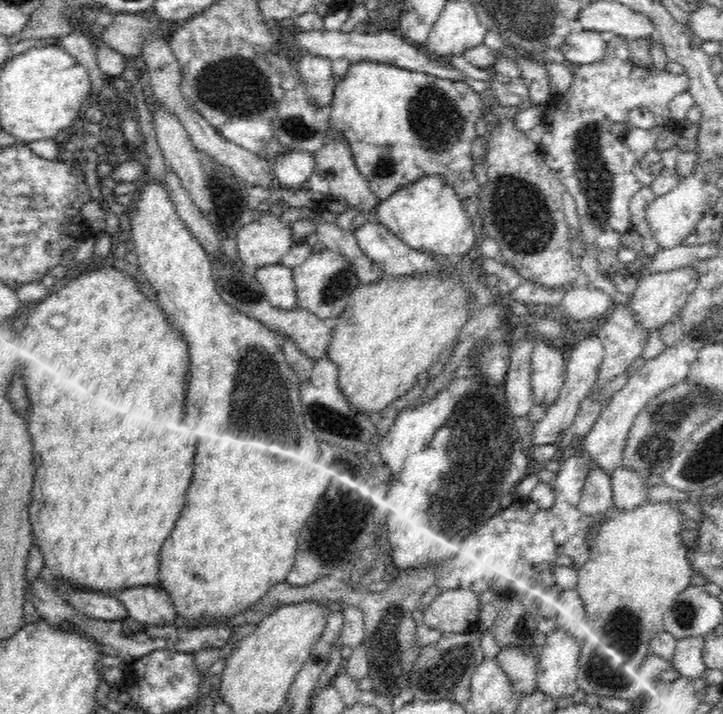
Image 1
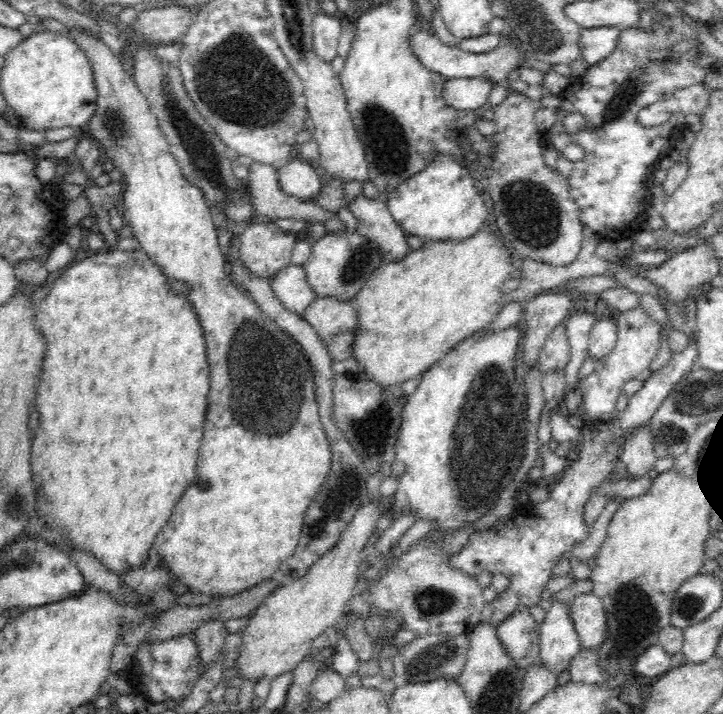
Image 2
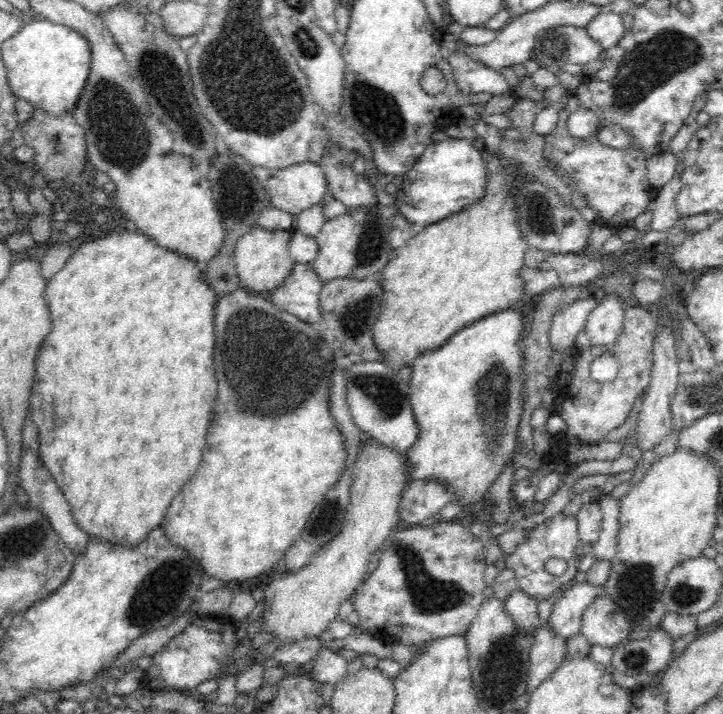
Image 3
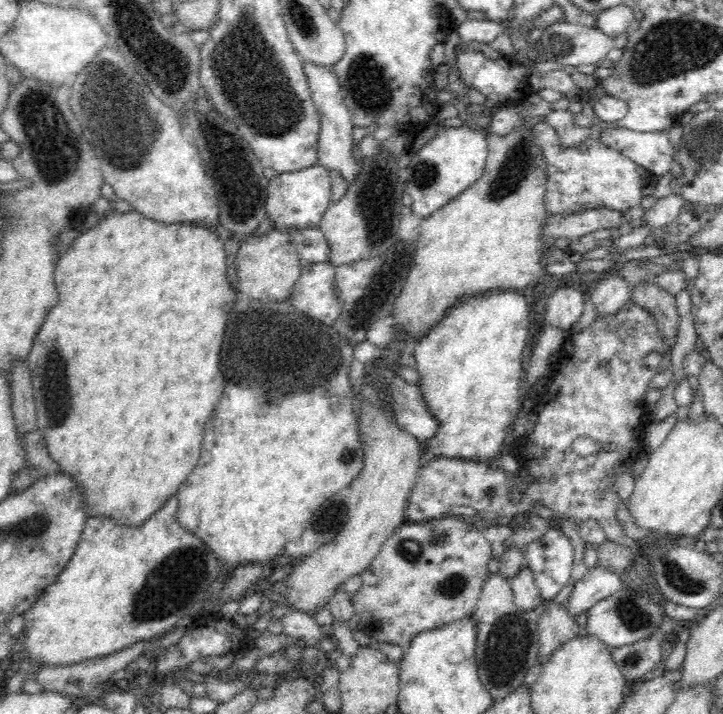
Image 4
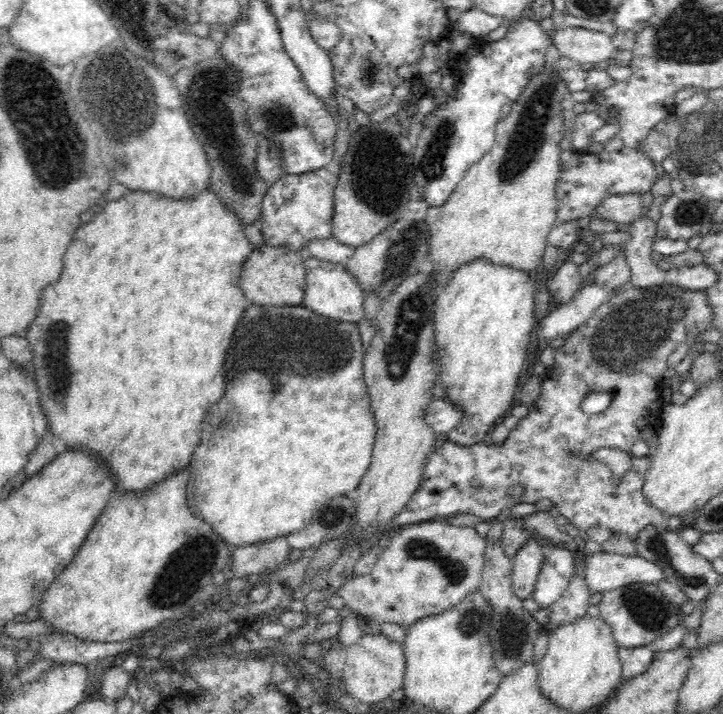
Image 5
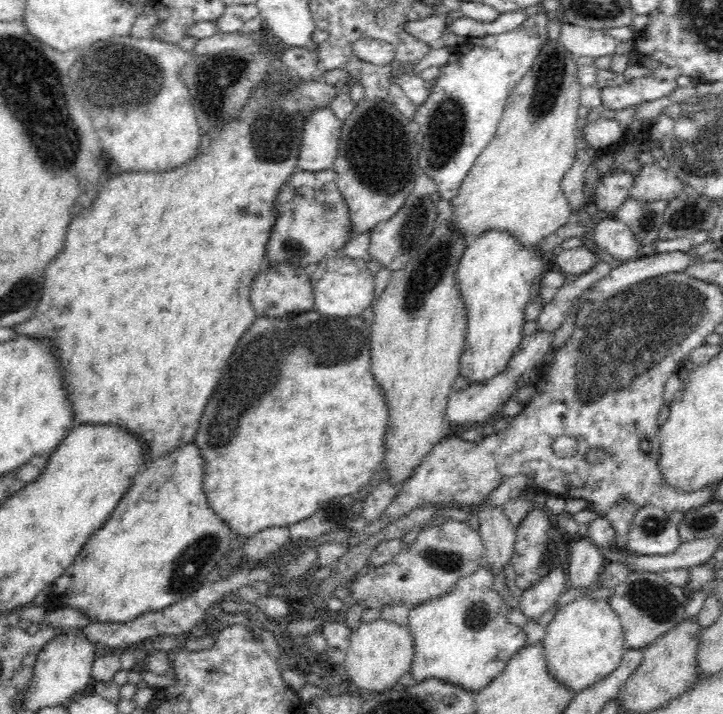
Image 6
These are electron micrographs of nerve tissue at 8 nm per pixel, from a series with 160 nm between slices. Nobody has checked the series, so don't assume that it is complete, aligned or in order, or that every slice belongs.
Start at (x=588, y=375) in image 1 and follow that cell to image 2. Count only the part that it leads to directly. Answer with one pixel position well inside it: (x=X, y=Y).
(x=603, y=339)

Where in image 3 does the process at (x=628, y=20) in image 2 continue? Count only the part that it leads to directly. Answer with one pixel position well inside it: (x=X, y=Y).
(x=515, y=43)

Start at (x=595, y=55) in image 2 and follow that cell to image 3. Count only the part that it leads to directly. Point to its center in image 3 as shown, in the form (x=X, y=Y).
(x=607, y=28)

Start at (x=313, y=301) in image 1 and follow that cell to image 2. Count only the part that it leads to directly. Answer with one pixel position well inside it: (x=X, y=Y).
(x=340, y=264)

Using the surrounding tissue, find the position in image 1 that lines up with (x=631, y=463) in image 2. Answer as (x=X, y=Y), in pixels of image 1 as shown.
(x=626, y=461)

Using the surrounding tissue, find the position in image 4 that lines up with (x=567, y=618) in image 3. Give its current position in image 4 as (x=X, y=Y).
(x=567, y=618)

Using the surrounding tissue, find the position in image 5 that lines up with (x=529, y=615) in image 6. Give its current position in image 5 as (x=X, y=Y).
(x=529, y=615)

